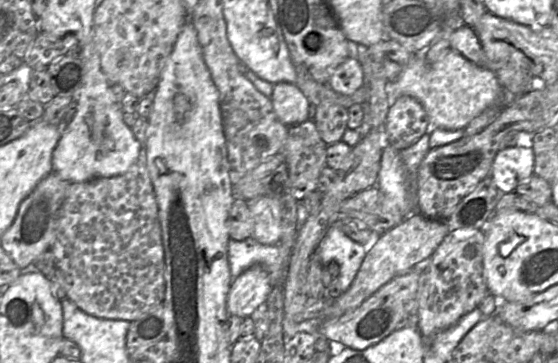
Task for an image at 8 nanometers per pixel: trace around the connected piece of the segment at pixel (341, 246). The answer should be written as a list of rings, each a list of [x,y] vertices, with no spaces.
[[[331,225],[317,245],[314,257],[317,257],[323,266],[328,266],[331,262],[339,265],[338,279],[342,294],[353,282],[367,249],[368,246],[353,241],[337,226]]]

